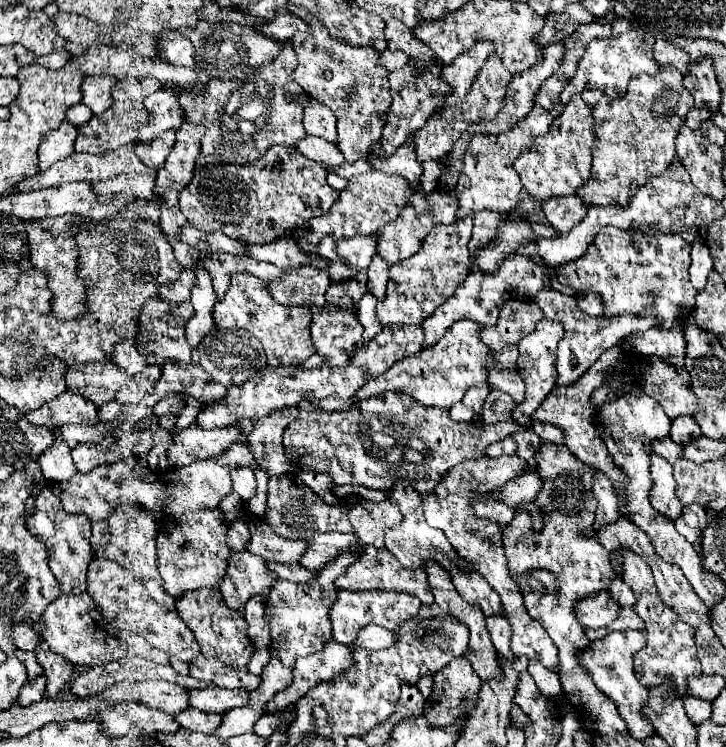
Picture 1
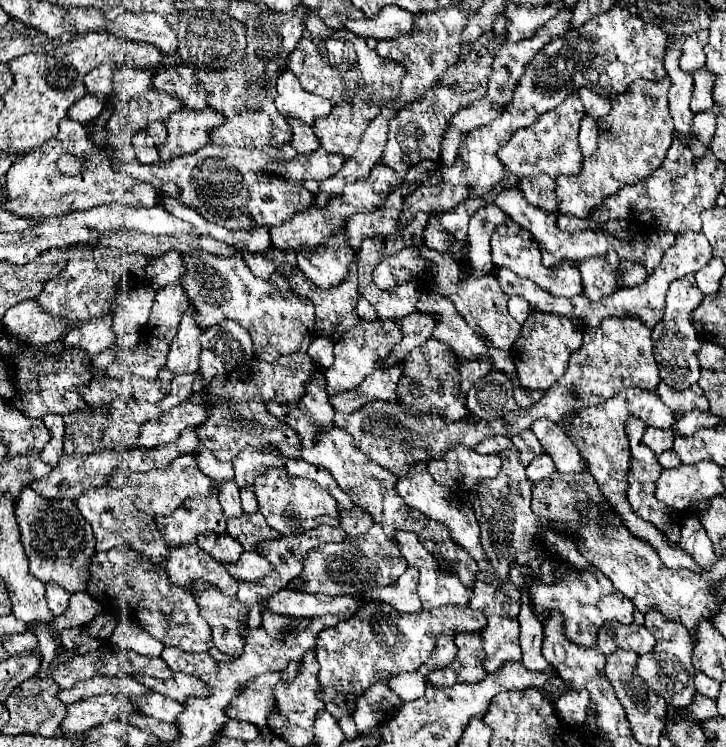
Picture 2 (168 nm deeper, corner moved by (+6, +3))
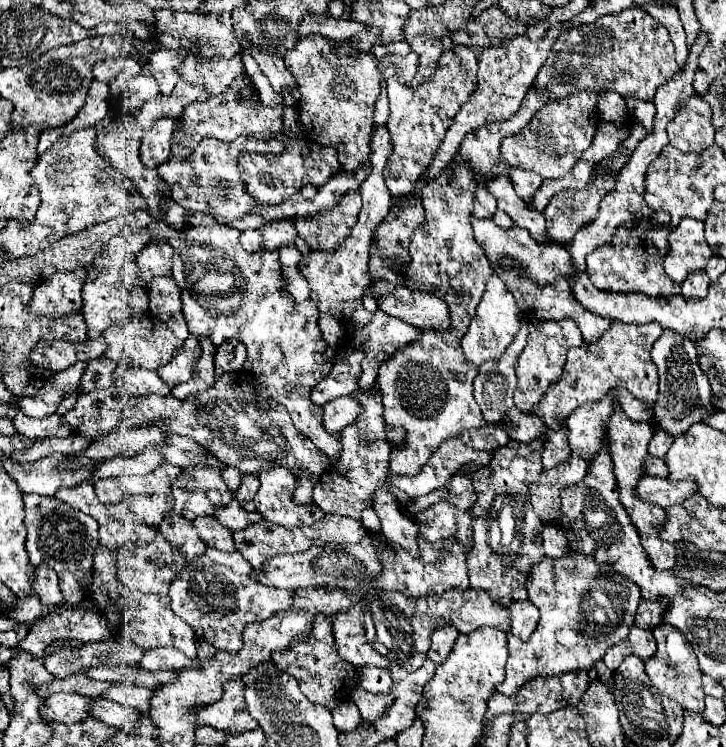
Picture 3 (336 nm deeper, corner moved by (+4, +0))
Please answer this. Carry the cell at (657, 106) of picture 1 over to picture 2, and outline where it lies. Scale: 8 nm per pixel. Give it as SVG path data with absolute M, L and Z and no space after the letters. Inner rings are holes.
M669 78L659 82L637 80L625 94L611 98L611 112L597 122L597 152L583 160L579 174L555 178L559 214L587 218L589 212L593 212L593 204L601 204L601 200L613 196L619 188L637 184L653 174L653 170L665 158L667 148L673 140L673 120L667 102L669 86Z

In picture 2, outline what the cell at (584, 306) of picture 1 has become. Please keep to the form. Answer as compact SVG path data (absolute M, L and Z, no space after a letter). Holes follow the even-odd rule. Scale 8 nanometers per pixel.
M609 252L609 256L601 260L597 260L597 256L583 260L579 270L583 276L583 294L589 300L601 300L619 288L643 284L649 276L649 272L637 264L621 264L621 268L617 268L617 252Z

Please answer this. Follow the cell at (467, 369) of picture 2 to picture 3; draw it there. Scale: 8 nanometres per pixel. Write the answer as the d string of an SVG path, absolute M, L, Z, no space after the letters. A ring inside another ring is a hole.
M493 275L487 281L487 287L485 287L483 299L477 307L477 313L471 319L469 329L461 339L465 359L471 361L473 365L483 365L485 361L499 359L505 353L505 349L511 345L515 333L519 331L519 315L521 315L521 309L517 307L513 295L507 291L507 287L499 279L499 275Z

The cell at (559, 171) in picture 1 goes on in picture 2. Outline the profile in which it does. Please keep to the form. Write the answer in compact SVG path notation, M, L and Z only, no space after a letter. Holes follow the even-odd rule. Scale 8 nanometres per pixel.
M577 92L569 94L555 110L545 112L535 124L517 130L511 140L497 150L497 158L519 178L547 174L557 178L561 174L577 174L581 172L581 150L579 150L579 122L585 116L585 108Z

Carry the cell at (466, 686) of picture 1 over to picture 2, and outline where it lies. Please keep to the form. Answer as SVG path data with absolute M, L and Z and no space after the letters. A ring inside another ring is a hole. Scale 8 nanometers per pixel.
M433 636L433 640L437 642L437 648L433 650L433 656L425 664L421 664L419 672L423 676L427 676L431 670L437 670L437 668L451 664L451 660L457 654L457 646L453 642L453 636Z

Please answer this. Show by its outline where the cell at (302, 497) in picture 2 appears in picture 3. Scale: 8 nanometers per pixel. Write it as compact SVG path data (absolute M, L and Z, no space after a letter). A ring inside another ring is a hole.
M273 467L259 471L261 487L253 499L257 511L263 519L281 525L285 529L293 527L311 527L317 521L325 519L325 511L315 505L297 505L293 493L297 487L297 477L283 467Z

